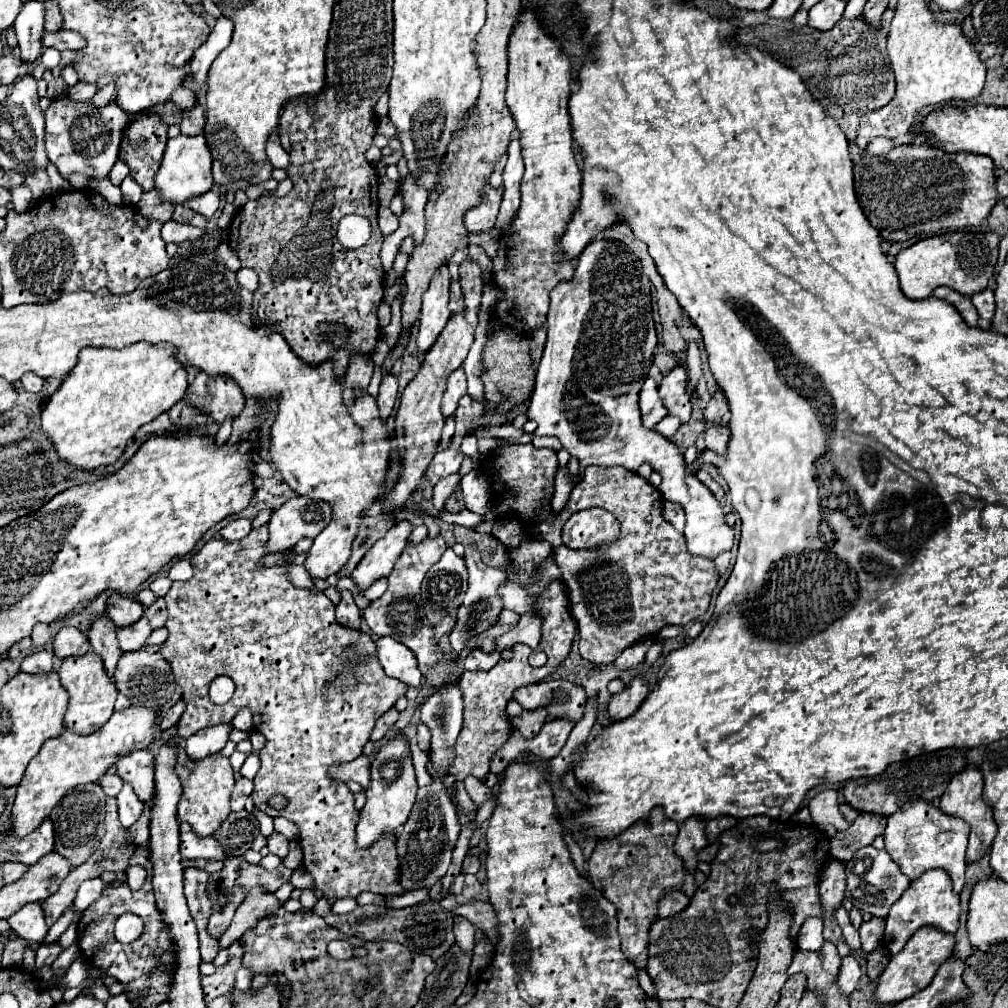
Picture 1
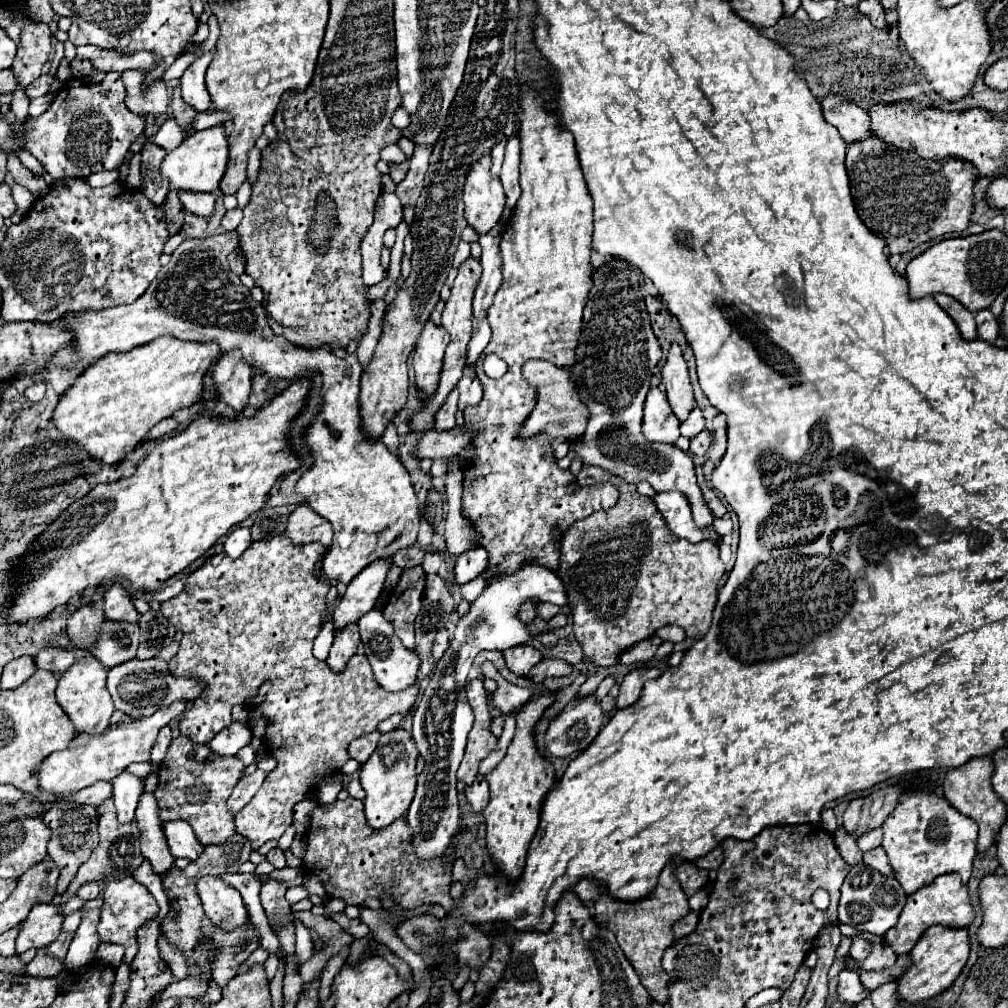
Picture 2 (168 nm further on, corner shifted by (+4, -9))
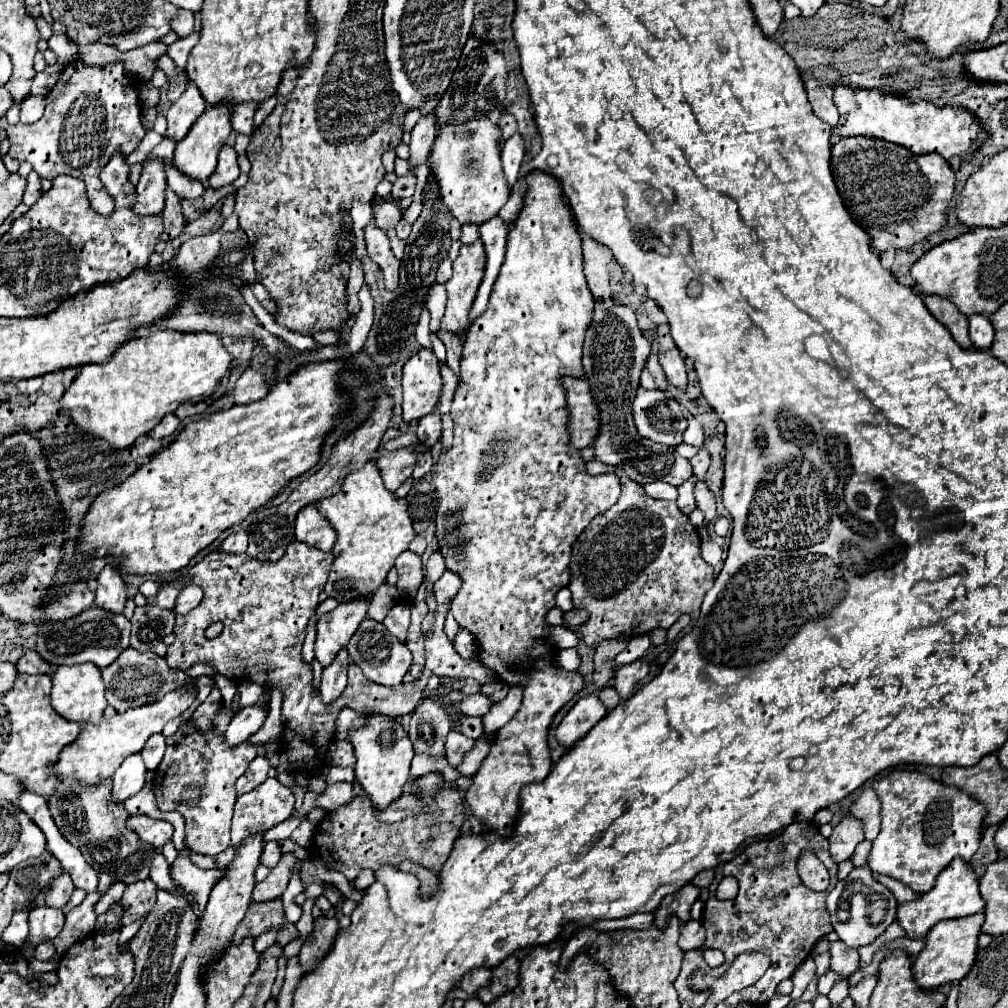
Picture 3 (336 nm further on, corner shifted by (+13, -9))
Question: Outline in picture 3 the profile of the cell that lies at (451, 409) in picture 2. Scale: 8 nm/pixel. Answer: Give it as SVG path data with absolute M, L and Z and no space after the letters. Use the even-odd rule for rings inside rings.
M438 409L418 421L416 435L418 435L420 443L424 443L426 447L434 447L440 441L440 437L442 437L442 423L440 423Z

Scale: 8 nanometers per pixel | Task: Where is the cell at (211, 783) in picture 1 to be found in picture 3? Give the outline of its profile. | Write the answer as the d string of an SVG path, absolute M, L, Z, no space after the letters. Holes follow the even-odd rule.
M182 725L172 737L166 737L166 755L153 780L156 803L160 811L178 811L184 817L186 821L184 843L192 853L216 857L220 851L224 851L230 845L232 811L236 803L236 781L246 773L254 757L256 757L256 745L252 745L250 741L238 743L238 747L226 747L222 733L208 731L206 735L200 735L198 727L194 725Z

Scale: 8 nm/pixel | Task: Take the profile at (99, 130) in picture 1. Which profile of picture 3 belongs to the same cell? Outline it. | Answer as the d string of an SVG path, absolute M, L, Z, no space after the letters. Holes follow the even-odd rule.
M80 59L72 61L64 67L56 85L46 95L42 119L30 125L18 123L8 127L8 137L12 141L8 155L18 161L28 161L44 179L54 179L58 175L82 179L88 189L90 207L96 213L112 215L114 205L110 205L112 199L100 183L100 171L114 151L130 155L146 135L140 121L142 107L138 103L136 81L138 79L130 79L124 73L122 61L106 67L86 65Z

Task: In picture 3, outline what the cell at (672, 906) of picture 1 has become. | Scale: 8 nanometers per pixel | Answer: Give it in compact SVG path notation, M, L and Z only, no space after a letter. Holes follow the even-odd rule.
M688 921L682 925L682 931L680 931L680 949L684 951L690 951L690 949L702 949L704 947L704 941L706 941L706 933L704 933L704 927L700 921Z

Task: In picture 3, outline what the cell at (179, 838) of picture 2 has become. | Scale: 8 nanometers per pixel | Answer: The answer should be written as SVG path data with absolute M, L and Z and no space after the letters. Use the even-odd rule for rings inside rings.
M130 815L126 821L126 827L132 829L142 843L156 845L158 849L166 841L170 841L172 833L174 833L174 827L168 821L158 821L158 819L146 817L146 815Z

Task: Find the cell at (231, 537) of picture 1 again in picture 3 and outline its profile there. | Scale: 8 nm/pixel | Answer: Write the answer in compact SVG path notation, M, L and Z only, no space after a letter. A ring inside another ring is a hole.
M244 531L232 533L222 543L222 551L226 551L226 553L246 553L246 547L248 547L248 537Z

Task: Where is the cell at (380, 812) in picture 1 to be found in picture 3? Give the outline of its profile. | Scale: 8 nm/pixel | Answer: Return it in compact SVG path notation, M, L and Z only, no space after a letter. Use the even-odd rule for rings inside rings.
M368 713L366 723L348 733L346 741L352 743L356 755L356 781L364 787L368 799L376 809L386 809L394 799L404 793L404 785L410 781L410 761L414 757L412 743L404 727L386 715Z

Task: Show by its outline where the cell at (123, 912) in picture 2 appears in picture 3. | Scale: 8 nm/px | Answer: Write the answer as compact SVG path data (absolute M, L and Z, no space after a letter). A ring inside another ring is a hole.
M116 905L110 913L98 915L96 929L106 929L106 931L112 931L112 927L120 927L120 917L122 917L122 905Z

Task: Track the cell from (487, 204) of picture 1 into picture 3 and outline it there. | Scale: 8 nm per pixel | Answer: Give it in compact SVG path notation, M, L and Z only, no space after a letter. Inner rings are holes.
M478 115L478 119L470 119L462 127L444 127L430 149L428 167L438 179L442 201L460 223L486 223L510 197L510 185L502 175L500 135L502 131L496 123L490 123L486 115Z

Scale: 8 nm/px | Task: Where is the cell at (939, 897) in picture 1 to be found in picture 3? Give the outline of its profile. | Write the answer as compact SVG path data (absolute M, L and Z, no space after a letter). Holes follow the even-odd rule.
M954 859L954 863L950 863L950 867L946 867L938 875L934 891L924 893L916 901L898 905L898 921L906 929L908 937L916 939L916 937L924 937L936 923L940 923L944 919L968 917L968 915L974 915L974 913L982 911L984 907L986 907L986 903L984 903L984 899L978 891L978 877L976 877L974 869L964 859Z

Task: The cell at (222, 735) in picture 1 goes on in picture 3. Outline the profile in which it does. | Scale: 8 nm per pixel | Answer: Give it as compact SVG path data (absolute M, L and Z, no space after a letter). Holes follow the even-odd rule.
M258 703L258 705L250 705L250 707L242 707L240 713L232 719L232 723L228 725L224 737L228 745L238 745L242 741L246 741L250 735L254 735L264 719L268 715L268 707Z

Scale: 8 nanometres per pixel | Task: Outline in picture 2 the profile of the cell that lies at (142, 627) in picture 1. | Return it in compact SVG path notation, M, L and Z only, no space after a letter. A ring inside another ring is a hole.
M105 621L103 631L97 639L95 651L91 651L105 667L121 665L135 657L139 645L139 625L137 623L115 623Z

